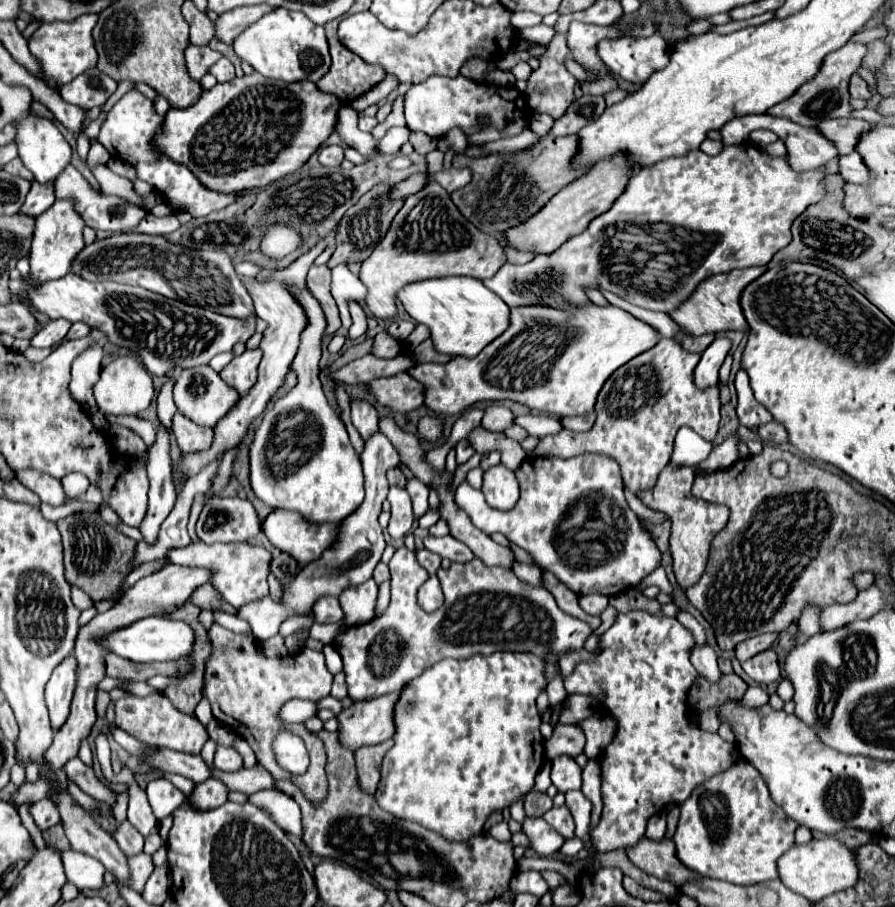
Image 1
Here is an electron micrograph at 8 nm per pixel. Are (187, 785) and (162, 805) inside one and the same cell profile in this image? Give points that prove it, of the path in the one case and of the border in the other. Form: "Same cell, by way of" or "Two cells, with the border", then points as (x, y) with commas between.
Two cells, with the border (163, 775), (166, 779), (169, 779), (177, 788), (179, 788), (179, 790), (182, 790), (186, 795)

